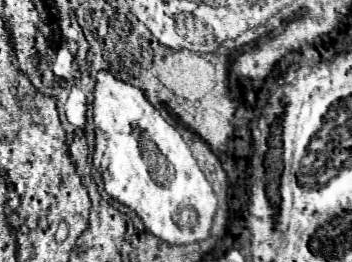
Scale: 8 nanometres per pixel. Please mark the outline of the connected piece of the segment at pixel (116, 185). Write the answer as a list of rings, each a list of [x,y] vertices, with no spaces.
[[[100,71],[94,89],[94,127],[96,127],[94,167],[100,171],[104,191],[112,199],[132,209],[142,219],[144,227],[152,235],[162,239],[166,245],[190,245],[204,241],[210,235],[212,219],[218,205],[212,185],[198,167],[182,135],[148,103],[148,99],[138,87],[116,79],[108,71]]]

